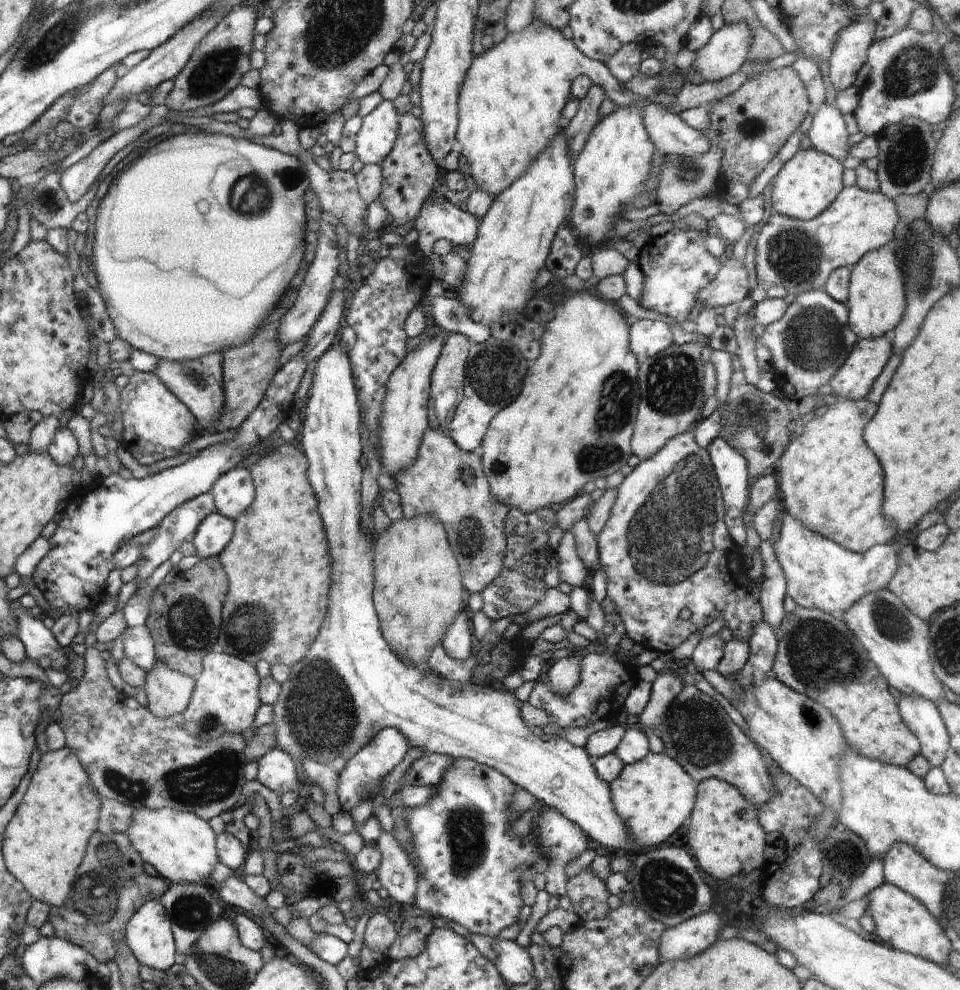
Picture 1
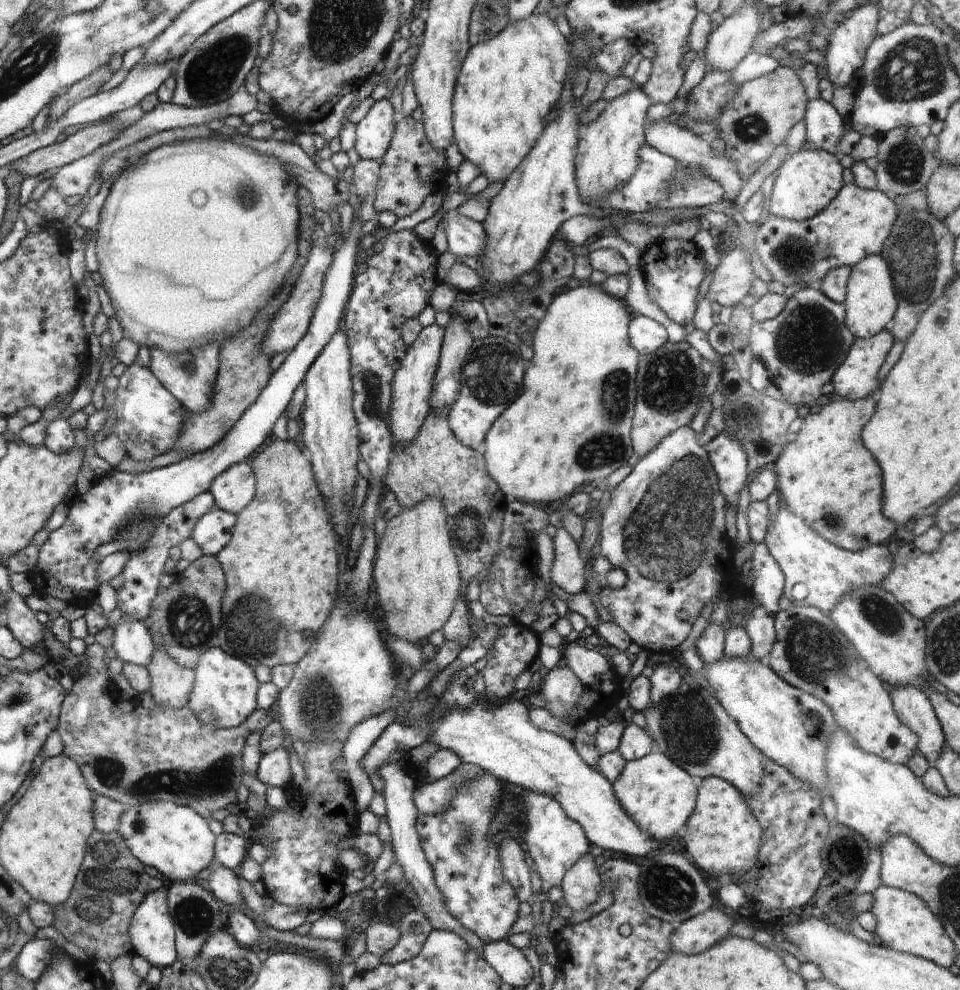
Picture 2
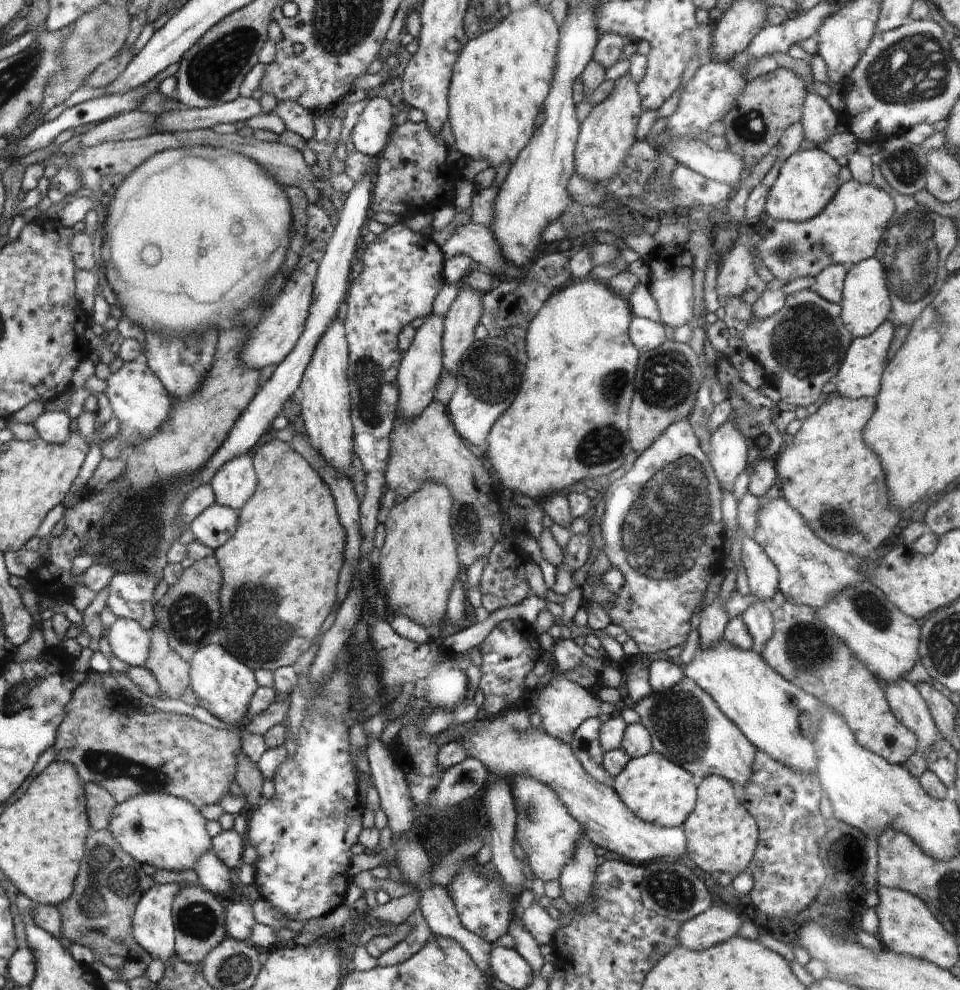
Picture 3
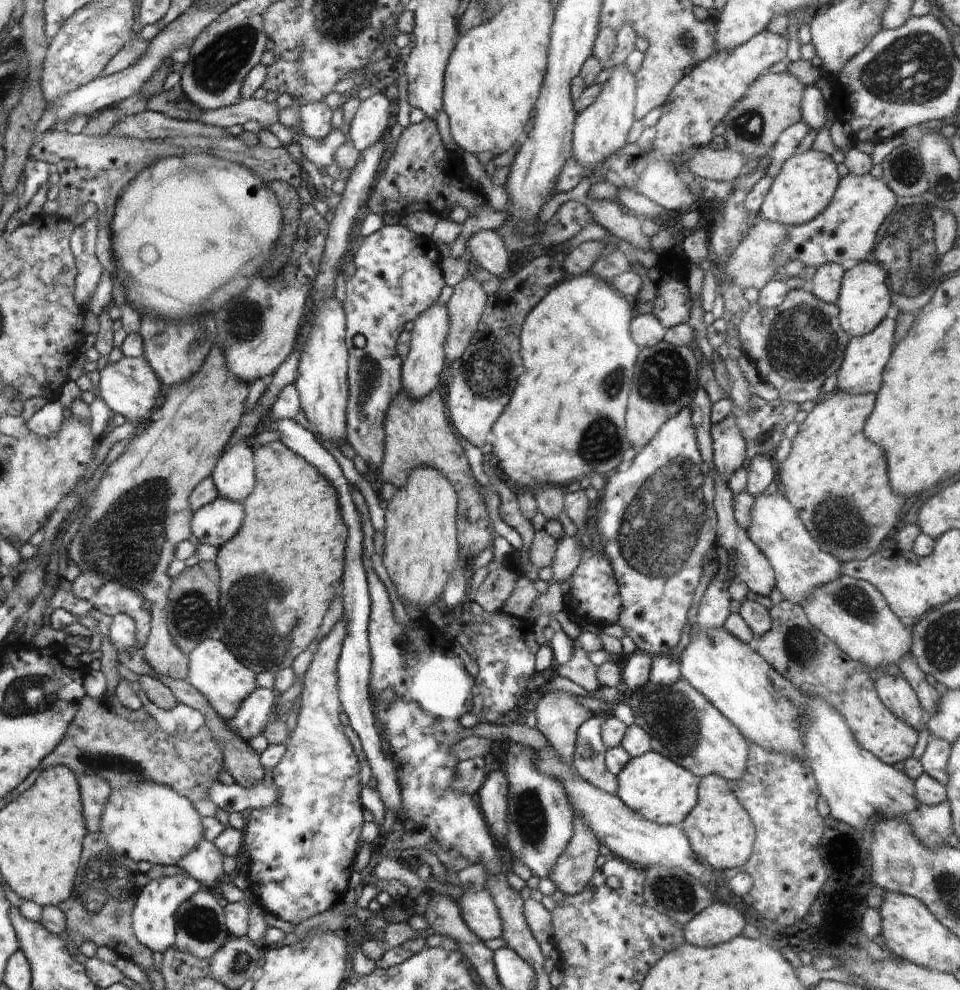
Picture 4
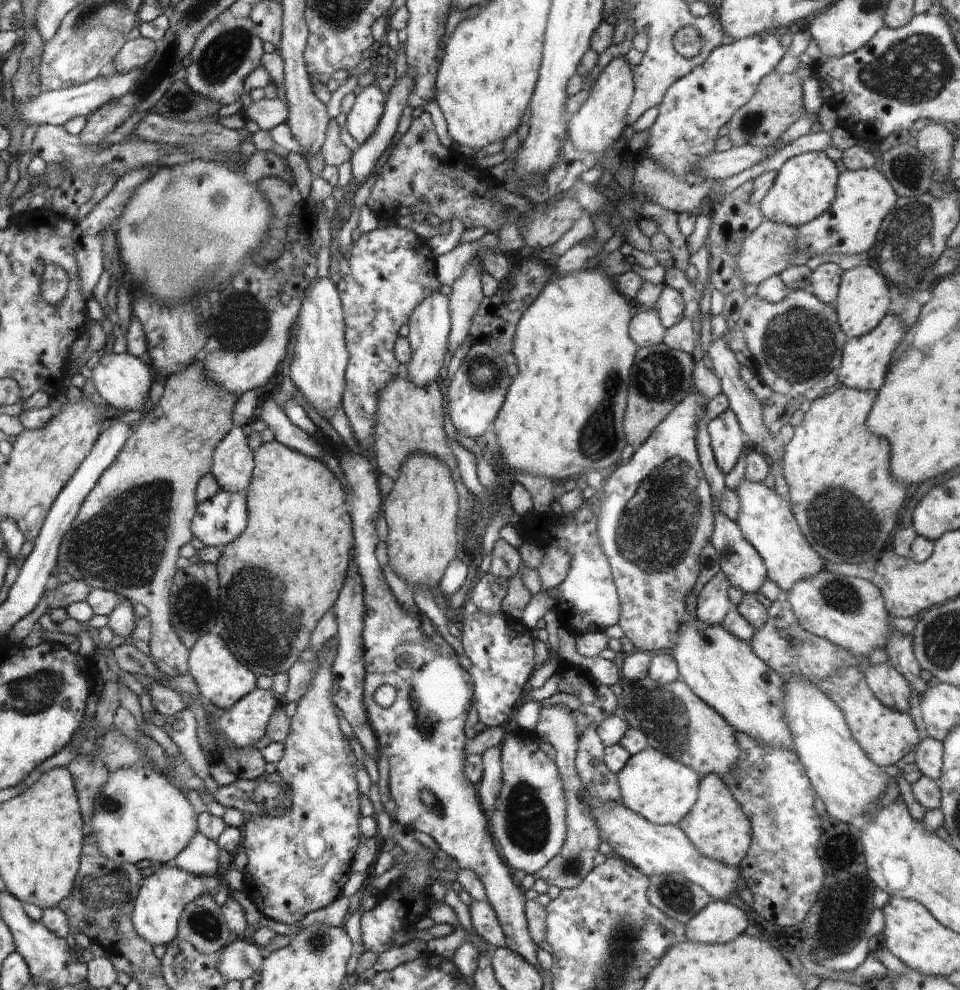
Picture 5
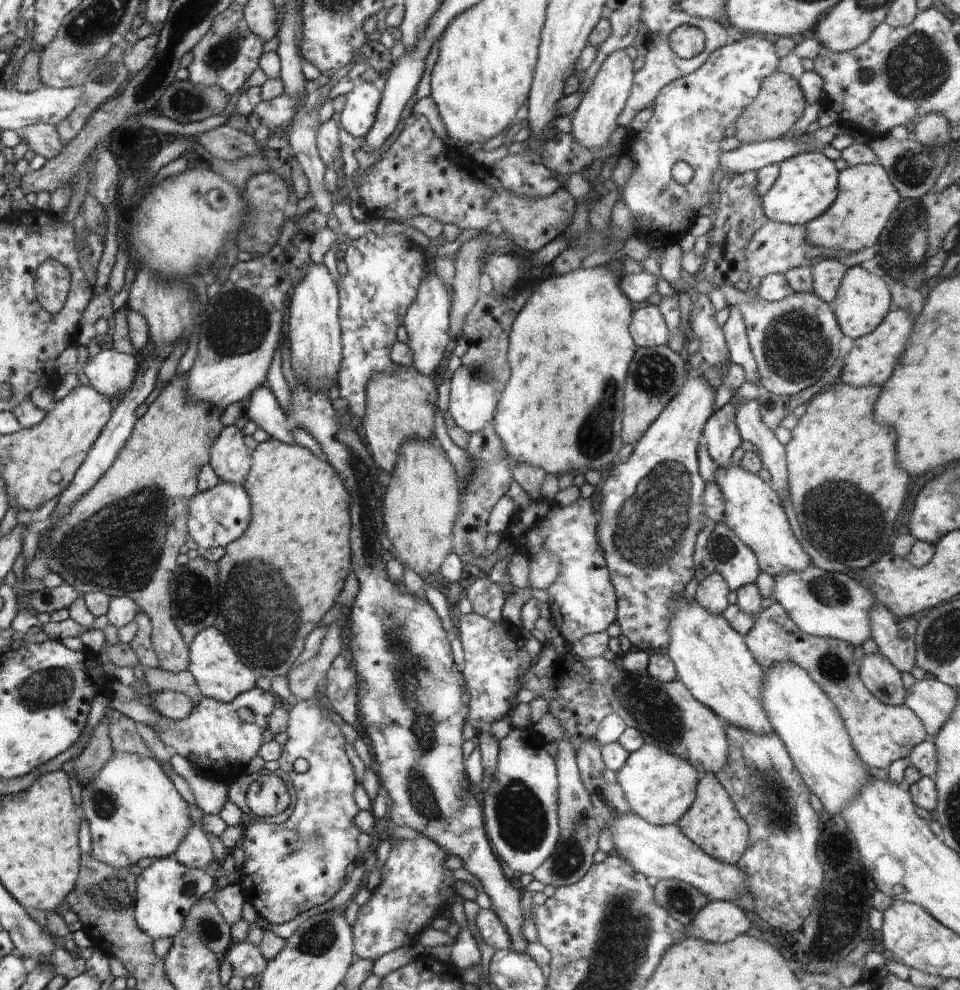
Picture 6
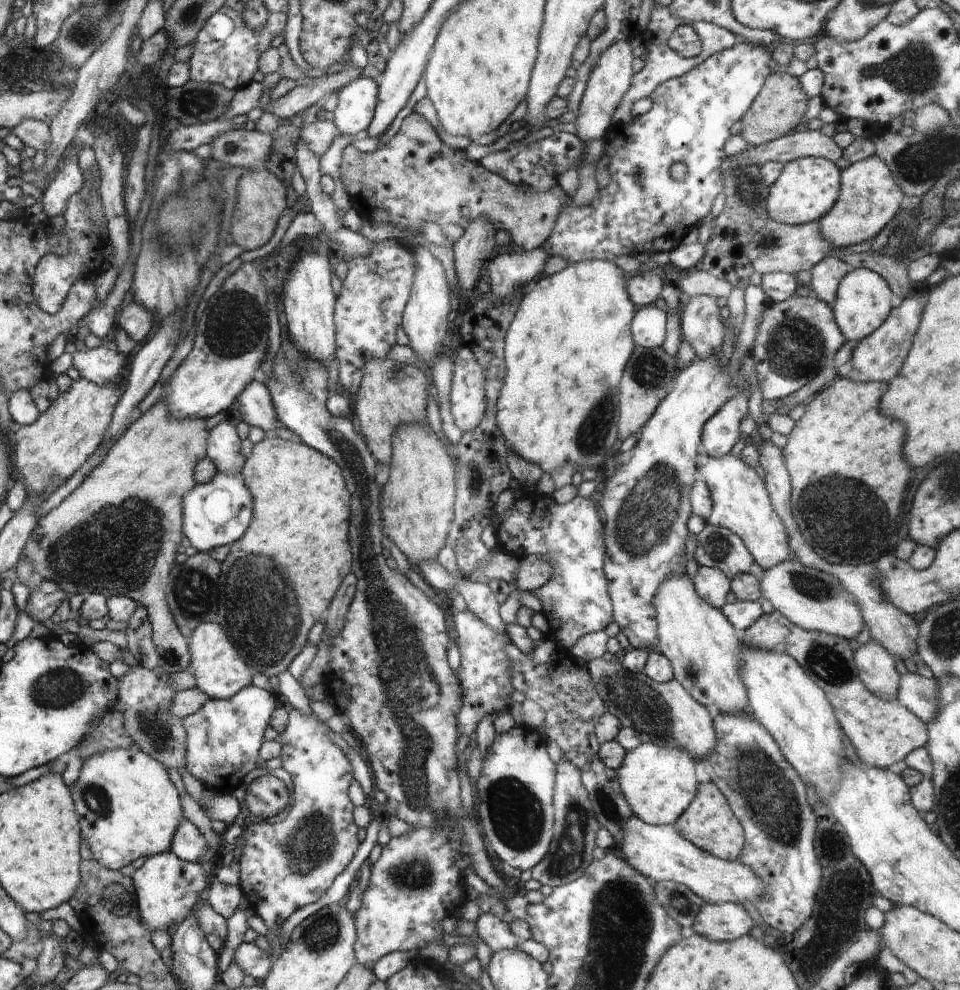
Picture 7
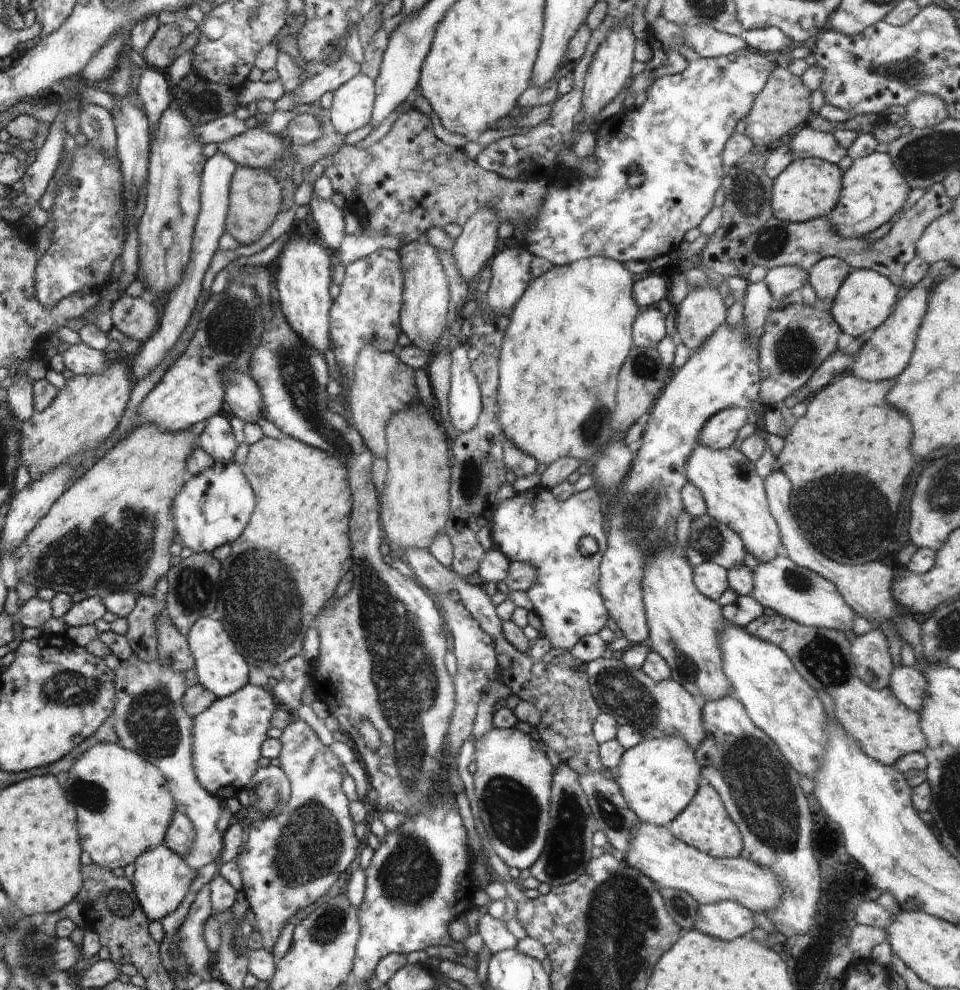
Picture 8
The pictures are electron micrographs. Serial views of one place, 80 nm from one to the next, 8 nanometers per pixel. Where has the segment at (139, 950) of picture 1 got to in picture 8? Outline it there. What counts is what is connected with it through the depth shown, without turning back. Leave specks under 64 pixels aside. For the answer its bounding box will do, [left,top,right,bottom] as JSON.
[131,843,197,921]

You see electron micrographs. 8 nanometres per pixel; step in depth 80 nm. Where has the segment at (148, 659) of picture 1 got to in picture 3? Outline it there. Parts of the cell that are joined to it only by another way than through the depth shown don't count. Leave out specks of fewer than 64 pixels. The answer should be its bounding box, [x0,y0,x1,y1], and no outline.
[106,617,150,667]

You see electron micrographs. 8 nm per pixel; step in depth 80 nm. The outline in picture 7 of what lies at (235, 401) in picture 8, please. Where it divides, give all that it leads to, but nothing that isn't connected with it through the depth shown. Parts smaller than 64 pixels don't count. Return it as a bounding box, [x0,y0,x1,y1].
[237,378,282,436]

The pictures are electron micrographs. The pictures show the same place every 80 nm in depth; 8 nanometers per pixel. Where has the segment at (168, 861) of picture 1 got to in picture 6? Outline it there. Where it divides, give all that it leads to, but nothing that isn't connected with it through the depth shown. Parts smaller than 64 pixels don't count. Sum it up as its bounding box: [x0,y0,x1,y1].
[80,753,192,868]

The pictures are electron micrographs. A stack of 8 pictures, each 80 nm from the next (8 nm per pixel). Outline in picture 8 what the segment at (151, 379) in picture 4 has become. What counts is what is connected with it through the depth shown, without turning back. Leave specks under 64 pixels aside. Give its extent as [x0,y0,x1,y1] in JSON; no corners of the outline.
[60,343,109,376]

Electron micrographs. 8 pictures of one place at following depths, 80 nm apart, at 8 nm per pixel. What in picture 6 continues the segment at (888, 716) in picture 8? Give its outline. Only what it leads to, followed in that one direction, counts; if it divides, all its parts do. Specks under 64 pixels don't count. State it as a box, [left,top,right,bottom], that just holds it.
[743,601,928,768]

